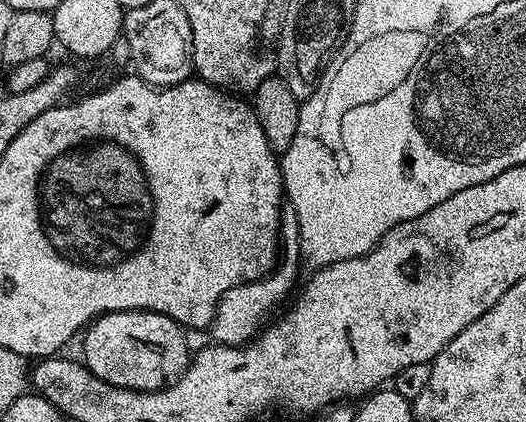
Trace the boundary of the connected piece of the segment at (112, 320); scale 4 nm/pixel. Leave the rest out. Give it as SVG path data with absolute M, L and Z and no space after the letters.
M130 309L105 313L86 326L81 360L97 379L122 389L153 393L176 381L187 367L189 350L182 325L160 313Z

